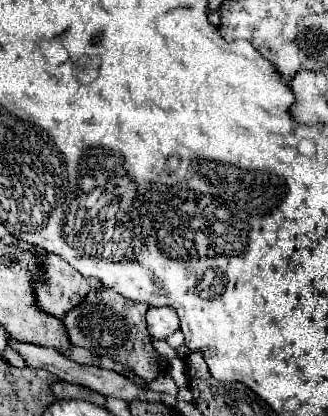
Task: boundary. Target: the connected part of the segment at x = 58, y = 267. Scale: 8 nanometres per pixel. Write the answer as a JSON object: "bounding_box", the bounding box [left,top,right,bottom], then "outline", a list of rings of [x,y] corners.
{"bounding_box":[33,252,99,318],"outline":[[[33,252],[39,262],[39,276],[33,280],[33,292],[37,306],[55,316],[63,318],[75,304],[79,304],[91,288],[99,288],[99,280],[83,278],[57,254]]]}

